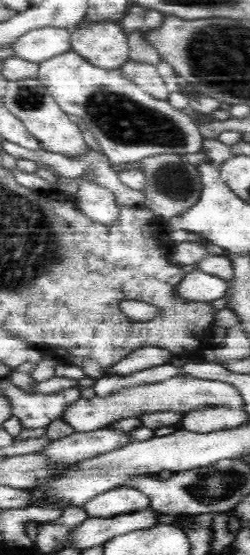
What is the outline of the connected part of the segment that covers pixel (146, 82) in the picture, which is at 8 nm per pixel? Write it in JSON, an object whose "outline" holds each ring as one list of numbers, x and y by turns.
{"outline":[[128,59,120,69,128,80,137,84,144,92,159,99,166,99,171,93,158,75,156,67,150,63]]}

